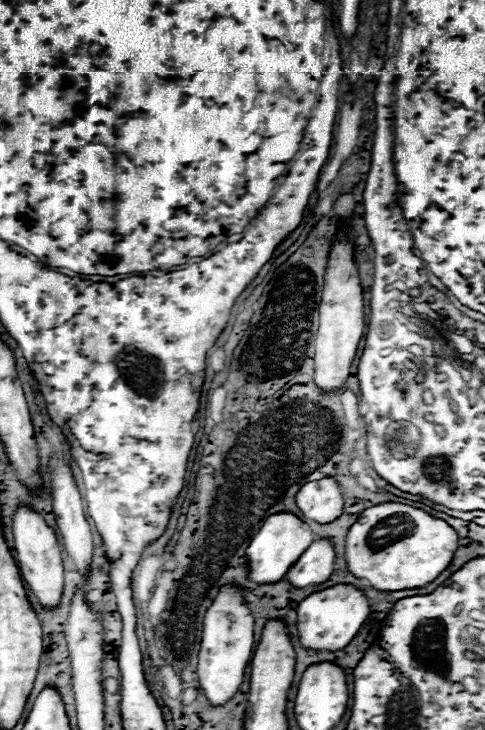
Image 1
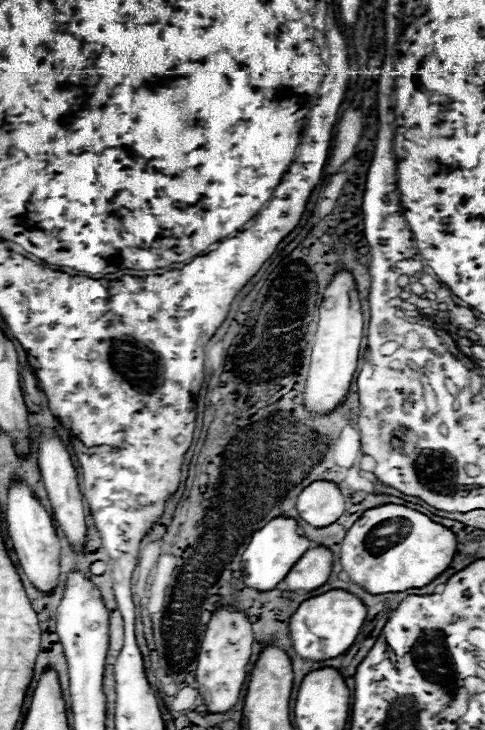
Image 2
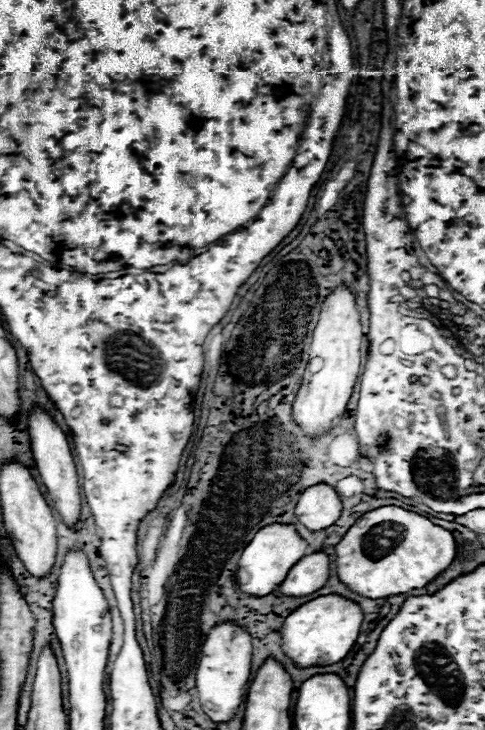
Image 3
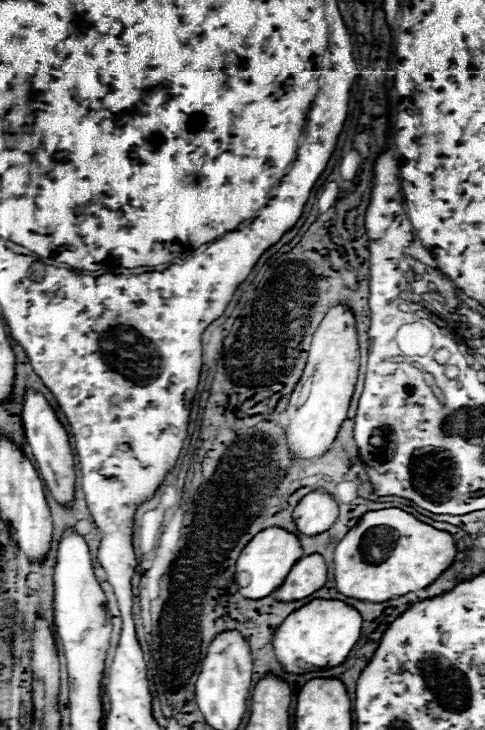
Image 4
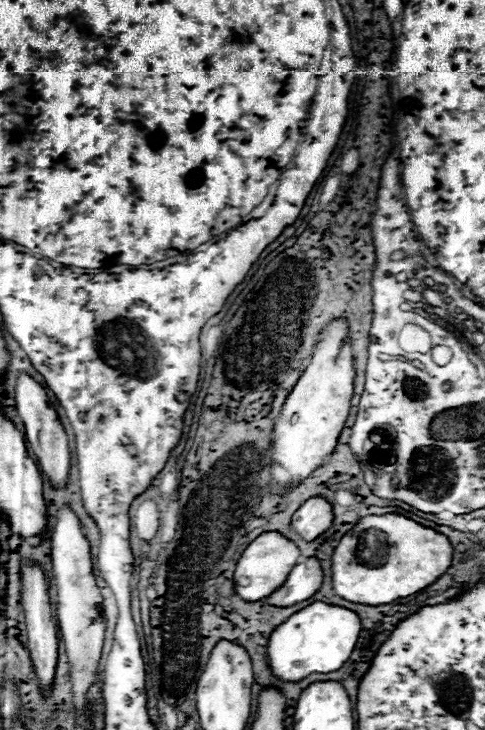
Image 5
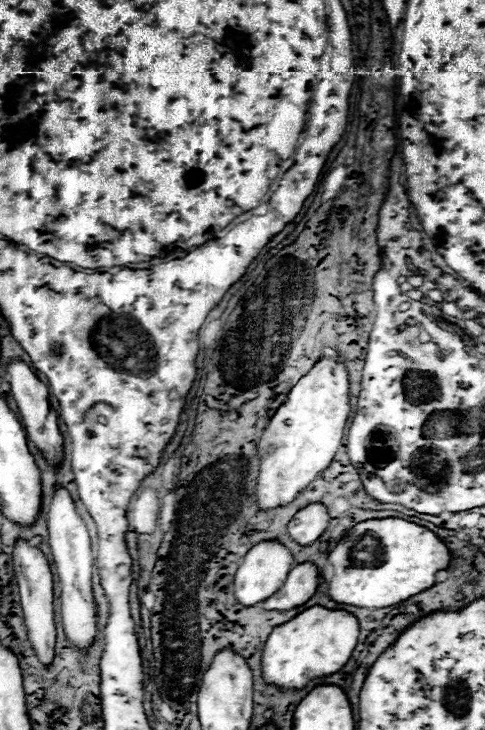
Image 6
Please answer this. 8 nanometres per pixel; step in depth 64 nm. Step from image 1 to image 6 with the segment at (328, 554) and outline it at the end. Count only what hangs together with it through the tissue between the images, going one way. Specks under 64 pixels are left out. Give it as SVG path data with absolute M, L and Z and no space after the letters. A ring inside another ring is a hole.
M302 562L292 568L288 580L282 584L278 592L274 592L268 600L260 602L260 608L272 610L292 610L308 602L320 584L320 572L314 562Z

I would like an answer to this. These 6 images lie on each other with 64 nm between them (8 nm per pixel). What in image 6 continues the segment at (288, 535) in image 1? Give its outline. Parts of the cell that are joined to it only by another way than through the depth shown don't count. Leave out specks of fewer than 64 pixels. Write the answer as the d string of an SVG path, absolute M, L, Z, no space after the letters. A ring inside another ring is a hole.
M264 540L254 544L246 556L244 562L238 566L236 576L234 576L234 596L240 604L244 606L252 606L258 604L262 600L266 600L268 596L272 596L272 592L276 592L280 588L280 584L284 584L288 572L294 568L294 558L292 552L280 544L278 540Z

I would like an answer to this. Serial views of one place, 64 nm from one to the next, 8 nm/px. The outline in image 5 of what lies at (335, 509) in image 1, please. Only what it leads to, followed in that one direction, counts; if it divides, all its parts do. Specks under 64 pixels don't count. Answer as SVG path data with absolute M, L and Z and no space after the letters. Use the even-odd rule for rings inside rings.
M312 496L308 498L292 516L292 530L296 530L306 542L316 540L318 536L322 536L334 520L334 510L332 506L320 498L320 496Z

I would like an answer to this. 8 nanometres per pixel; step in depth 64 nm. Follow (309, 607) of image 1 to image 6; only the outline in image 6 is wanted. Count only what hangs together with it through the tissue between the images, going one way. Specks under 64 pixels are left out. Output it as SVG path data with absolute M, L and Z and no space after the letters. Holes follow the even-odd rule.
M318 604L310 606L272 630L262 652L262 676L266 682L278 684L282 688L302 688L312 678L338 672L352 656L358 634L360 624L354 614L330 610Z

